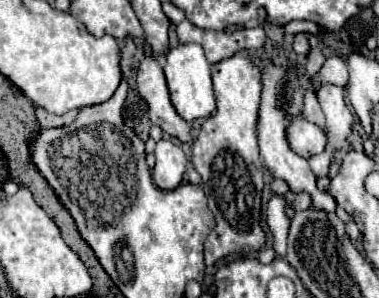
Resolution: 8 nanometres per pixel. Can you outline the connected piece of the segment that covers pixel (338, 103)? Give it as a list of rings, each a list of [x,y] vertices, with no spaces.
[[[323,84],[317,90],[317,100],[325,114],[325,134],[327,134],[327,148],[325,152],[333,156],[337,150],[349,146],[353,136],[353,122],[355,116],[345,102],[345,88],[335,84]]]

